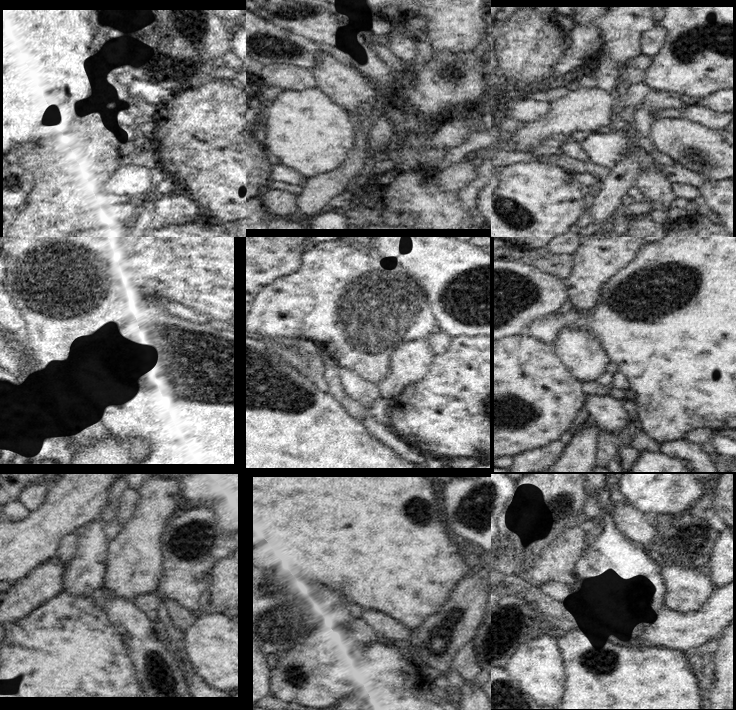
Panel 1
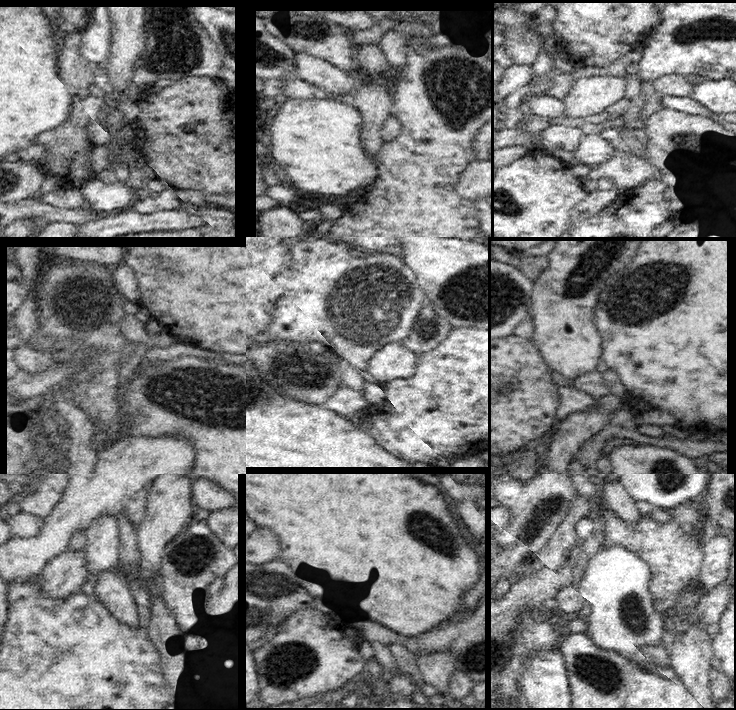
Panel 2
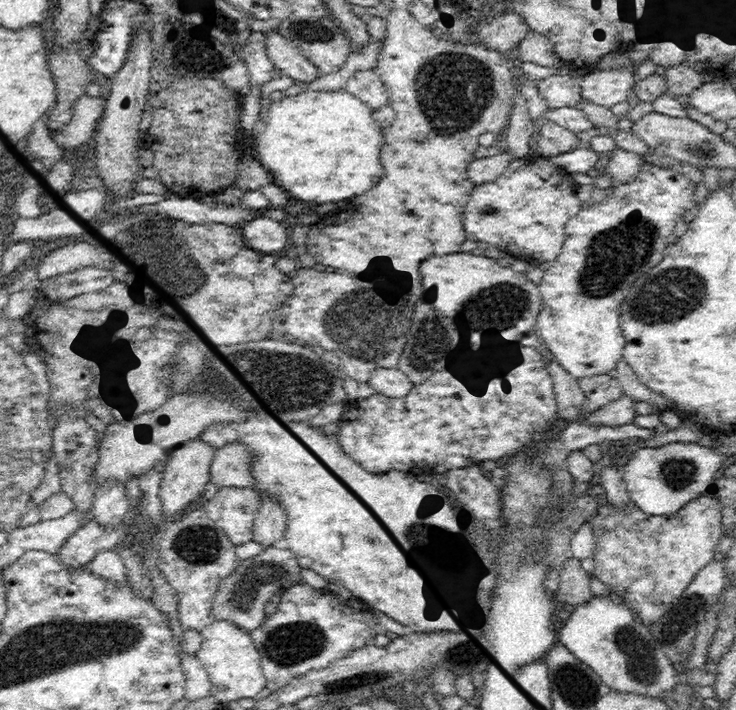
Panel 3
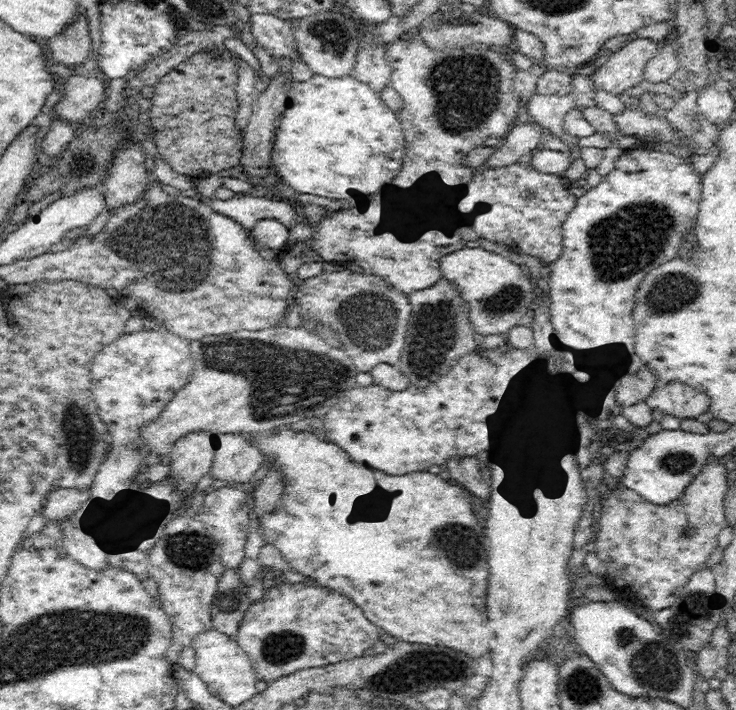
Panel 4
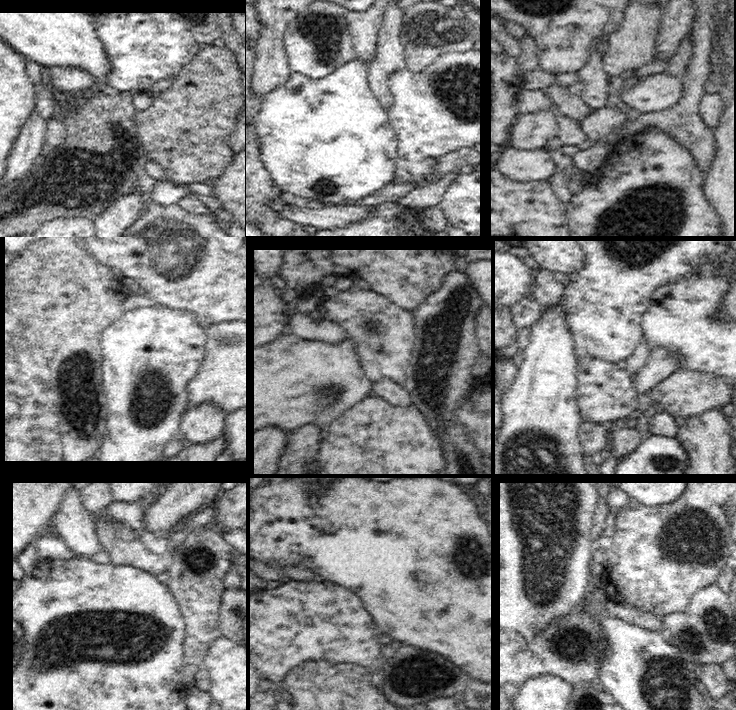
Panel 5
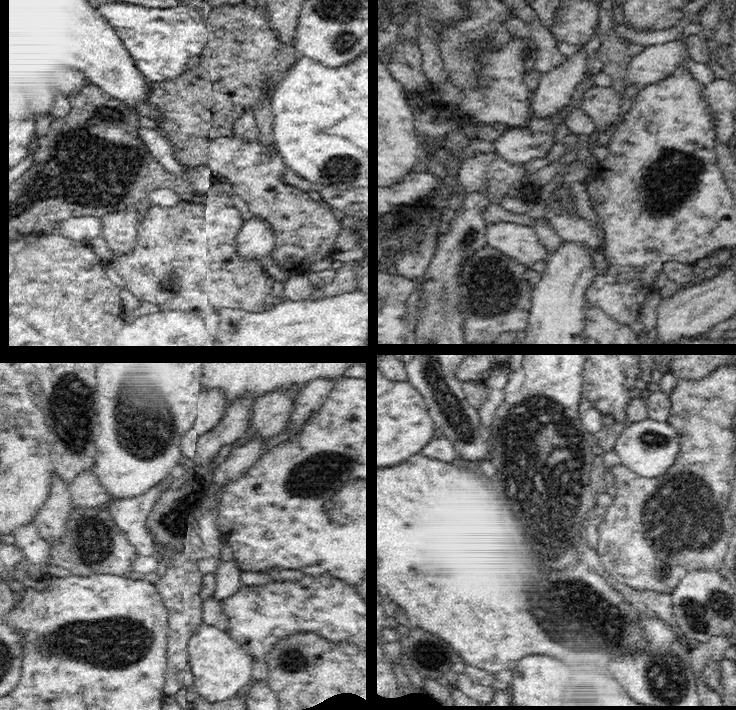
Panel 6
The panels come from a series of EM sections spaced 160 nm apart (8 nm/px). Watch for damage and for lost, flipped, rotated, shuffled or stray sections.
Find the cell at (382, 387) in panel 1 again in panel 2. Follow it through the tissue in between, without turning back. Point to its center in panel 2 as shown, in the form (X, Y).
(395, 362)

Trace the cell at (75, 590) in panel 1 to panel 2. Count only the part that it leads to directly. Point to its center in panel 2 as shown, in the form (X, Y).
(102, 552)

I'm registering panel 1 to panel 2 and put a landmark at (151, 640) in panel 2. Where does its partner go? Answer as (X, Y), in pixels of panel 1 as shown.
(146, 626)

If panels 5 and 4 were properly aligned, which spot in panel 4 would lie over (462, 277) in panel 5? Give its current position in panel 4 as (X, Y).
(454, 264)

